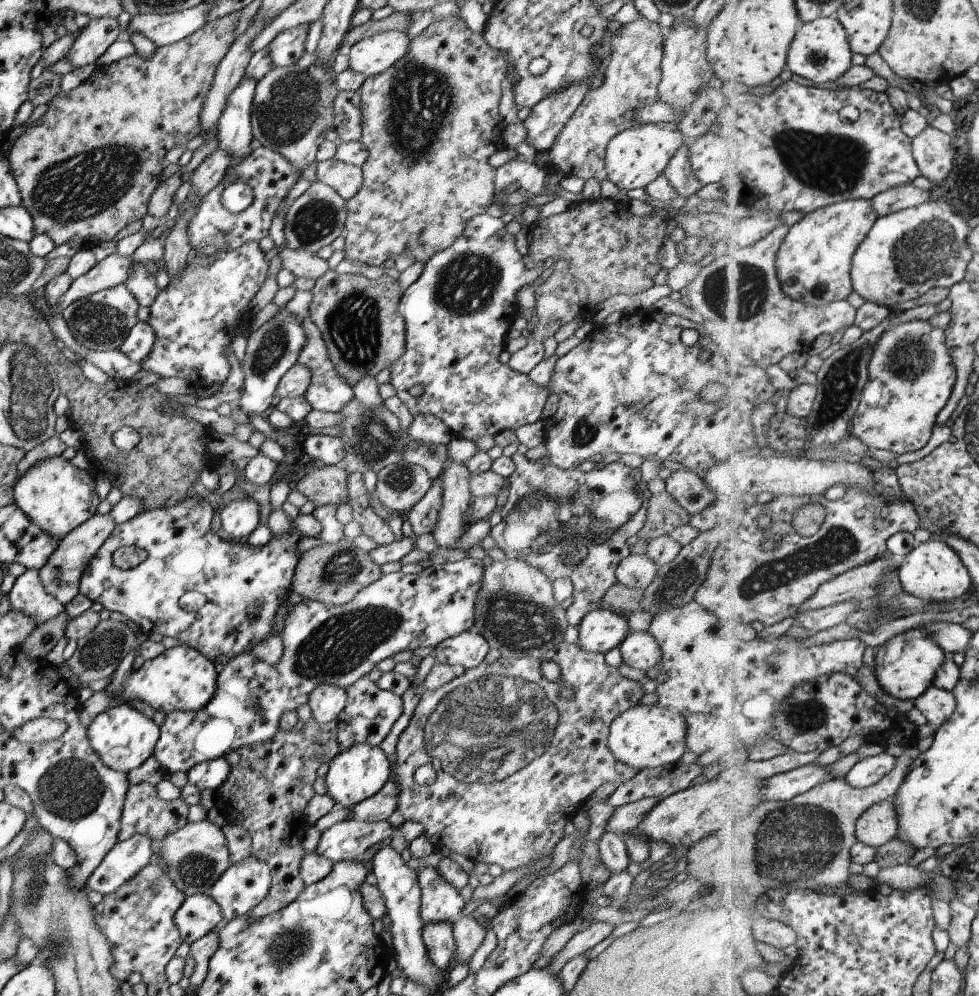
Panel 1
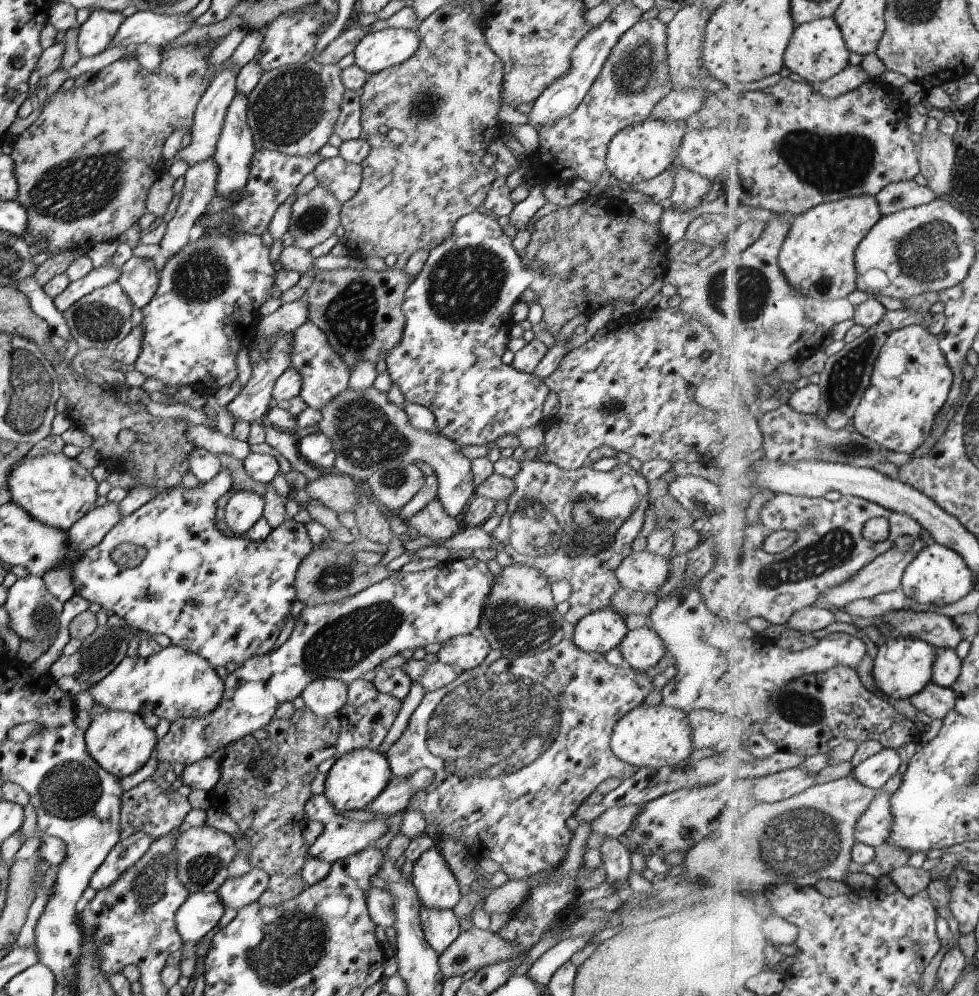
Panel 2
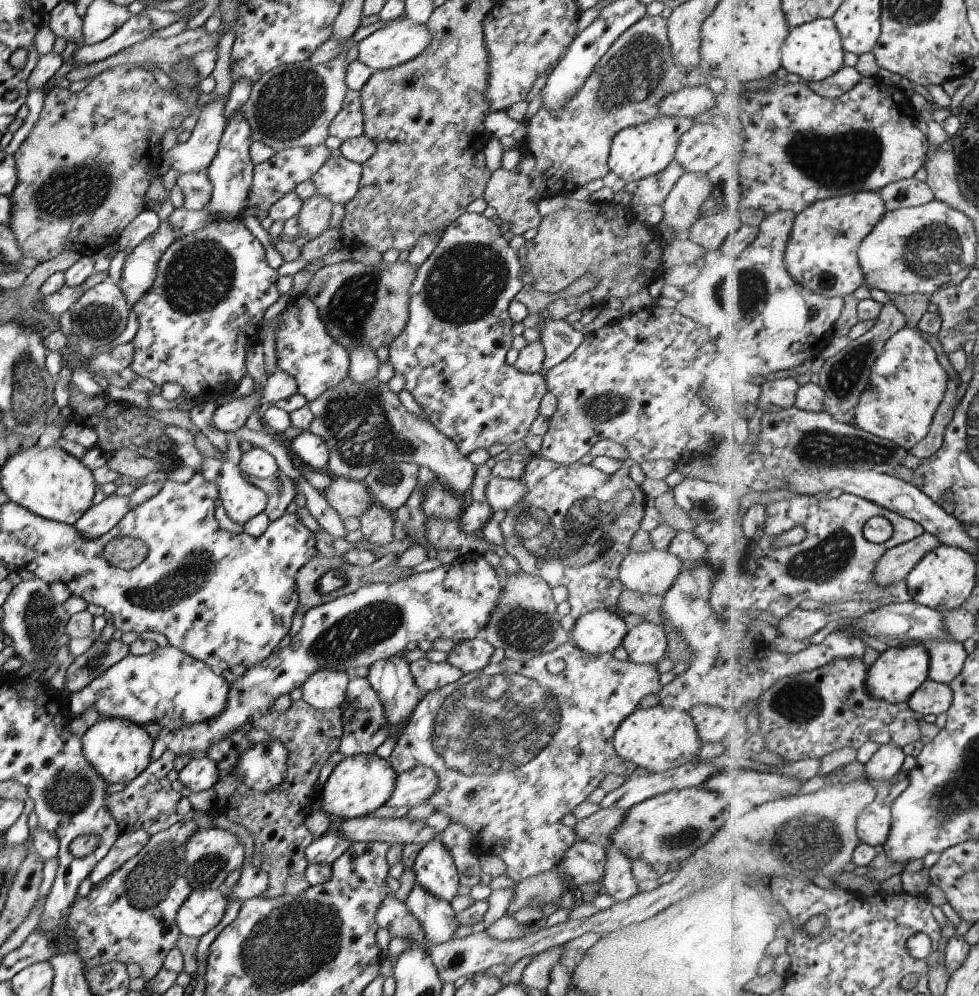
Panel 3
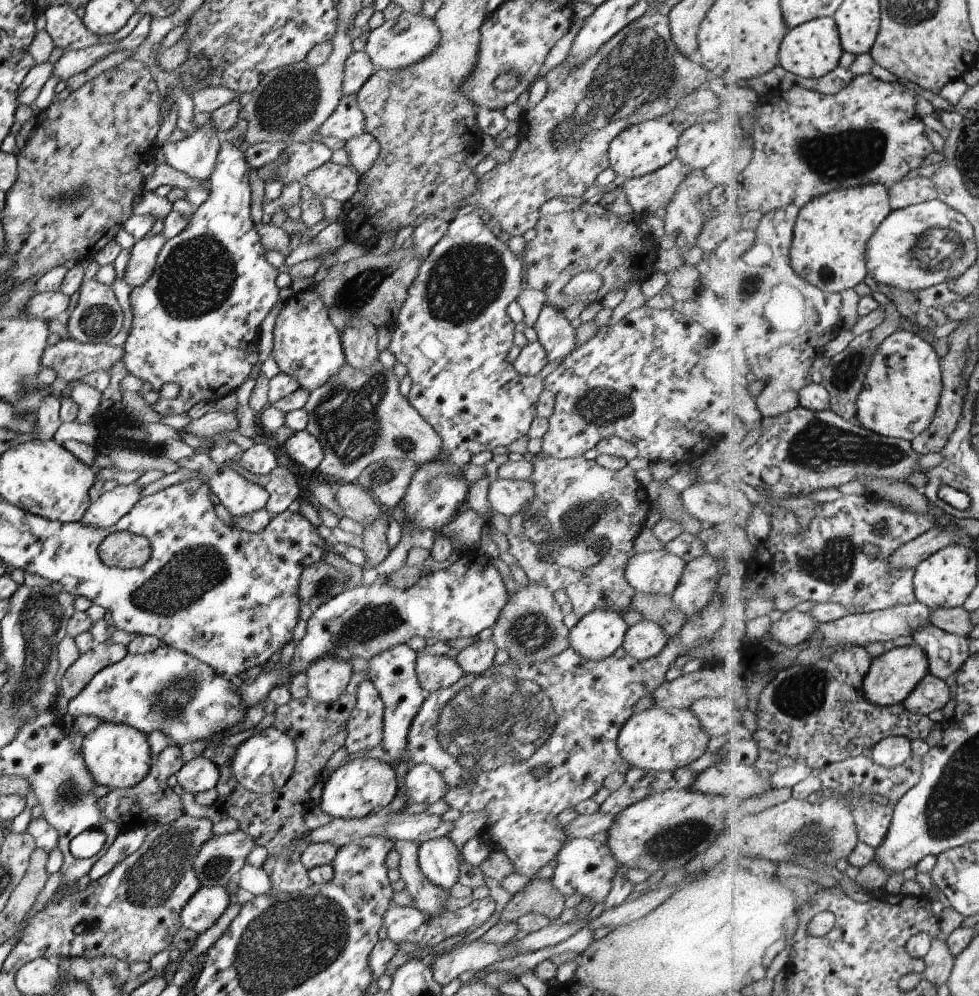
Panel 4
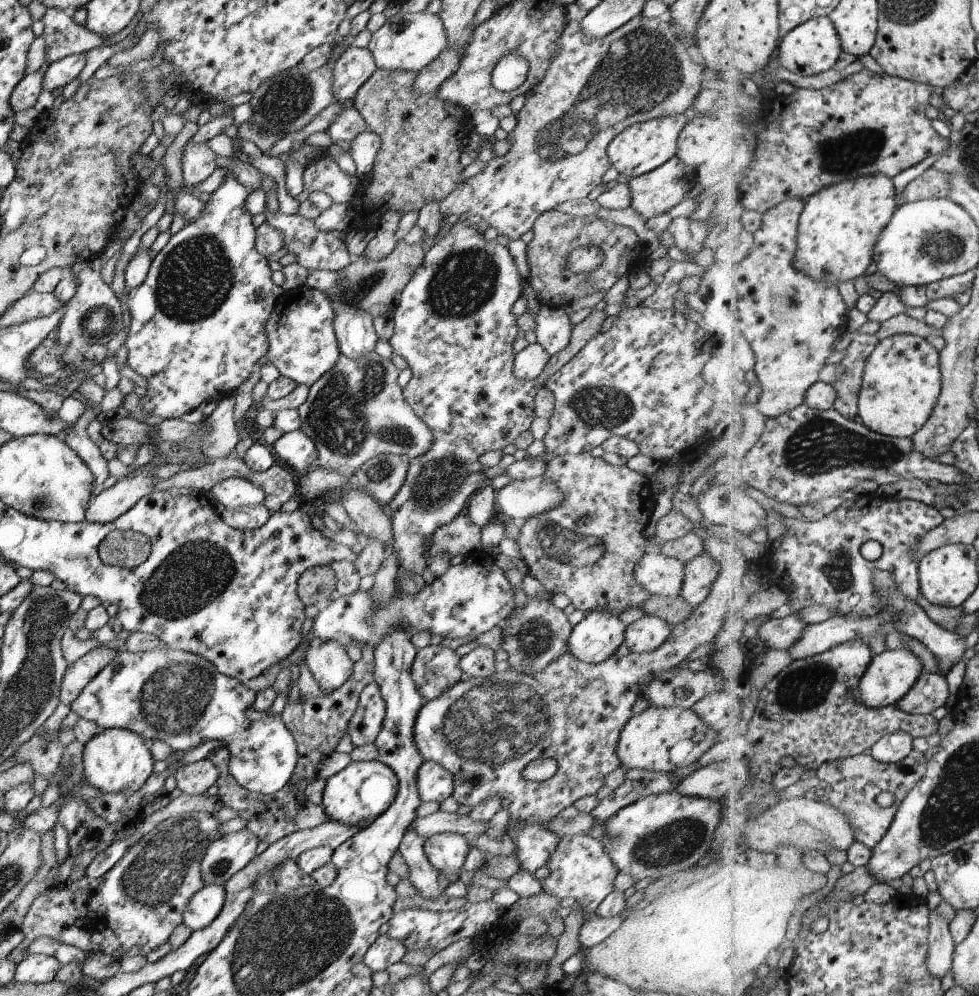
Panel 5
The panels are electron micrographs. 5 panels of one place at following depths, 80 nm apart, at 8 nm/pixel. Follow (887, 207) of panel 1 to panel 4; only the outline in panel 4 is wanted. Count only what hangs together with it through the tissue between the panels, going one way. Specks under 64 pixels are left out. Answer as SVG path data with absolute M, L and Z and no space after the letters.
M918 176L893 184L889 192L893 209L902 209L938 198L938 188L934 180Z

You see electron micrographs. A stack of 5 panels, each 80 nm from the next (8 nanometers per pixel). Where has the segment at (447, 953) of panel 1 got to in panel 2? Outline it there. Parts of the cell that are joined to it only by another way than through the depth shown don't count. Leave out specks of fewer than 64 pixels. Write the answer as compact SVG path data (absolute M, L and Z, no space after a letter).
M419 901L418 919L424 939L437 956L459 934L459 921L451 909L426 907Z

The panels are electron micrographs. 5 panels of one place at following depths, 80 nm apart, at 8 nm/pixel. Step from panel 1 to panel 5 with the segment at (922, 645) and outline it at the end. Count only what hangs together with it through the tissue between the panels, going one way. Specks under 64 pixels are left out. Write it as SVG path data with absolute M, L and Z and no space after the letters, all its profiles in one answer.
M885 649L874 656L873 662L863 675L862 682L857 690L857 698L871 708L881 708L897 704L903 696L918 682L925 671L922 660L907 649Z

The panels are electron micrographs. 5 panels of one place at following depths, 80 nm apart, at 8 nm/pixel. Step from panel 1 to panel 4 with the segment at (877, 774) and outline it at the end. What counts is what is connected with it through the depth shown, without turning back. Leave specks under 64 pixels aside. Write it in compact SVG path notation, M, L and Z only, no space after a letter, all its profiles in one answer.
M905 735L885 737L872 748L871 758L882 767L895 768L901 766L913 754L911 739Z

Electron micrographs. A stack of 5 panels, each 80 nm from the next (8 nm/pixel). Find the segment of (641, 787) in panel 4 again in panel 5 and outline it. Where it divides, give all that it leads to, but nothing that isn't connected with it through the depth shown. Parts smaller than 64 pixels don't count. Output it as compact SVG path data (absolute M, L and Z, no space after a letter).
M627 769L623 782L612 790L611 796L598 801L590 815L603 823L620 808L635 802L637 799L642 799L647 795L673 791L680 780L674 780L671 773Z

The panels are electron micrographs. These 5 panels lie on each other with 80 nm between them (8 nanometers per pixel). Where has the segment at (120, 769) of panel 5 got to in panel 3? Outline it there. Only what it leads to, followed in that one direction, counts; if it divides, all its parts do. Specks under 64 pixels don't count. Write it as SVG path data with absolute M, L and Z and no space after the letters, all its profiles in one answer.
M97 716L90 721L89 728L80 737L80 743L87 764L90 764L107 784L121 782L126 785L149 764L153 741L143 726L115 717Z

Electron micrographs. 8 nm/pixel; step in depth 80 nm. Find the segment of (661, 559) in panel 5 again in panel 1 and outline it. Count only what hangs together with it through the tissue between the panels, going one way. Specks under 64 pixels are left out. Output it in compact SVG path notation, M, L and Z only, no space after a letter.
M629 555L621 559L614 570L617 583L630 589L645 590L655 578L660 566L647 555Z

